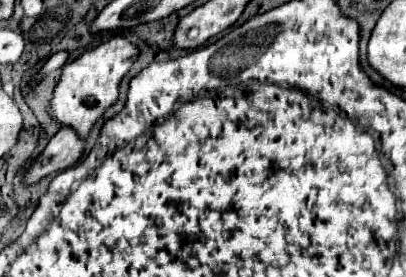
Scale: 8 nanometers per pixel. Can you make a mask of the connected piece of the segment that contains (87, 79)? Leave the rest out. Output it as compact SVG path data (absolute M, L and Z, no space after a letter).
M115 35L109 41L85 51L75 61L63 67L61 79L55 87L49 115L57 119L61 125L71 125L81 137L87 137L91 127L103 113L117 103L119 97L119 83L123 75L131 69L135 59L139 57L139 47L133 45L125 35Z

